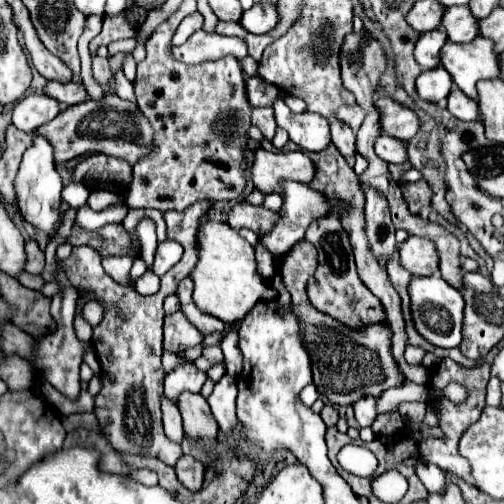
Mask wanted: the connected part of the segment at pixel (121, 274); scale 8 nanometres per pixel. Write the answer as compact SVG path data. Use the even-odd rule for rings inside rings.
M108 256L102 260L104 270L122 286L130 284L130 266L136 256Z

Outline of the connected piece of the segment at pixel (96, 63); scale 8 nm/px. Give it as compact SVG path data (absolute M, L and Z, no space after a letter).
M92 54L92 72L94 72L96 82L100 86L104 86L112 78L112 70L110 70L108 58L100 58L98 54Z

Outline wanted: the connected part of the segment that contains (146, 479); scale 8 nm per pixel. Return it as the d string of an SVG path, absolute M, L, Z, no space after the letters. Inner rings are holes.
M138 469L128 475L128 478L148 486L154 486L158 484L157 474L148 469Z

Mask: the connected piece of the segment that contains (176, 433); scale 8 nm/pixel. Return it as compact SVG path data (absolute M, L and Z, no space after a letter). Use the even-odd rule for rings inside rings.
M162 396L162 416L164 416L166 436L170 436L170 440L174 440L174 442L182 442L184 430L182 430L180 412L178 412L176 404L172 400L168 400L166 396Z

